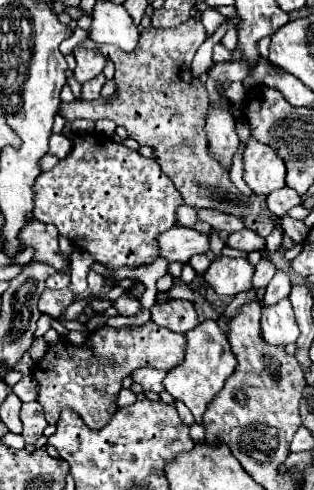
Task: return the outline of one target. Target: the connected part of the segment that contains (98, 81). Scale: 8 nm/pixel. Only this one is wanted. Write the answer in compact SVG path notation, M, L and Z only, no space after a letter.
M99 74L93 80L89 80L87 84L83 84L83 90L81 90L81 98L79 100L95 100L95 98L99 98L99 92L101 92L103 84L105 84L105 76L103 74Z

